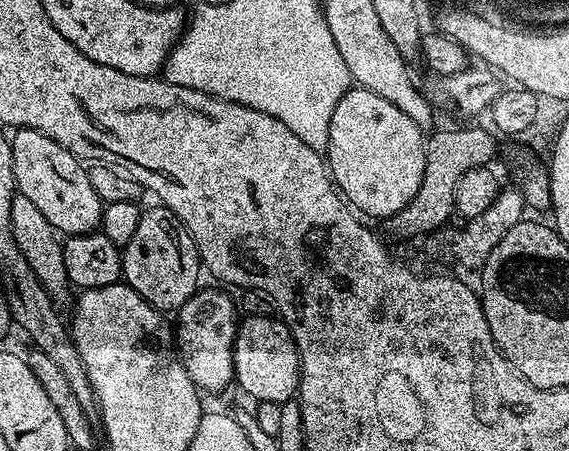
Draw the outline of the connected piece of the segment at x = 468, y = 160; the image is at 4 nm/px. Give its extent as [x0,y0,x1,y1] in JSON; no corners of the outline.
[383,127,498,238]

